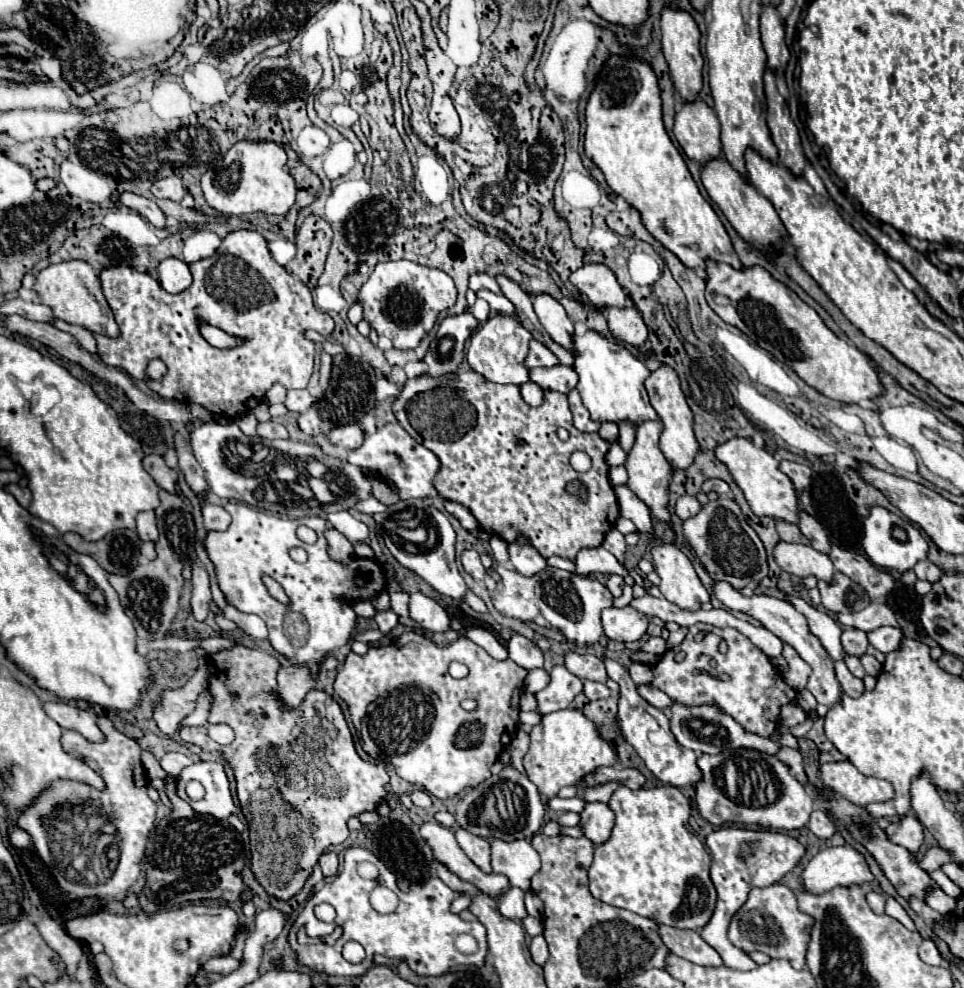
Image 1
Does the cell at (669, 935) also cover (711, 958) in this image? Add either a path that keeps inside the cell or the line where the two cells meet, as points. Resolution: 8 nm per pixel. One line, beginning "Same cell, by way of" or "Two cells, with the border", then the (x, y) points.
Same cell, by way of (685, 952)

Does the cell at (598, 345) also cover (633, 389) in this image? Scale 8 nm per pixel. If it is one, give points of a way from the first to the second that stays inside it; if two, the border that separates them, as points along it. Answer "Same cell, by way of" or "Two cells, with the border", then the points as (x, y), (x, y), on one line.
Same cell, by way of (615, 369)

